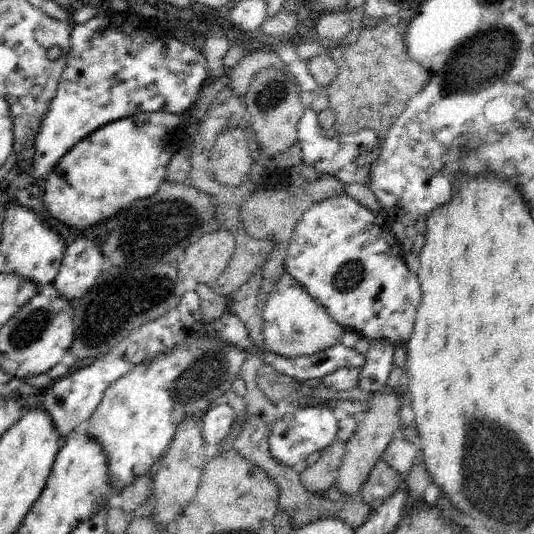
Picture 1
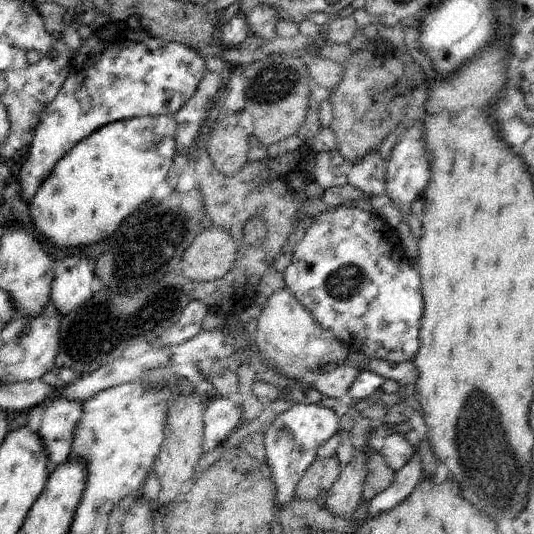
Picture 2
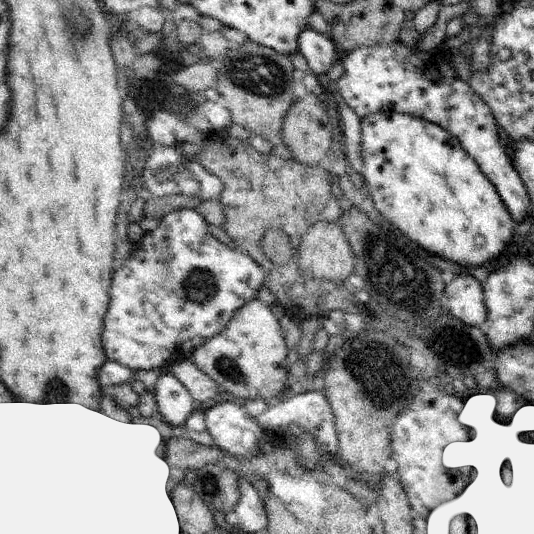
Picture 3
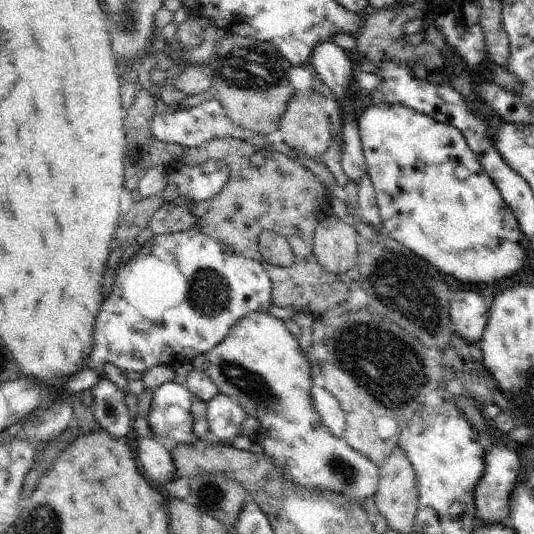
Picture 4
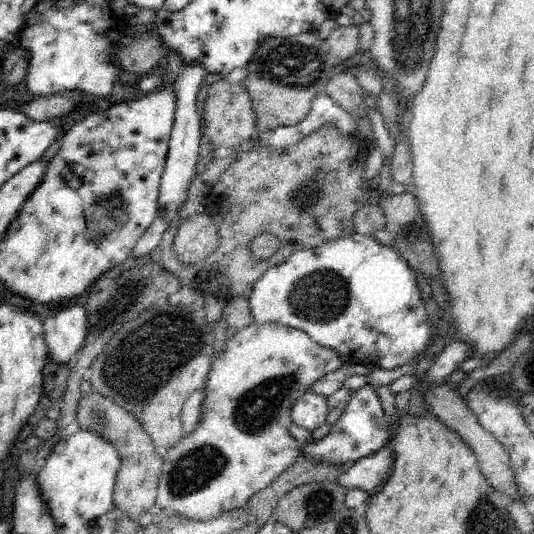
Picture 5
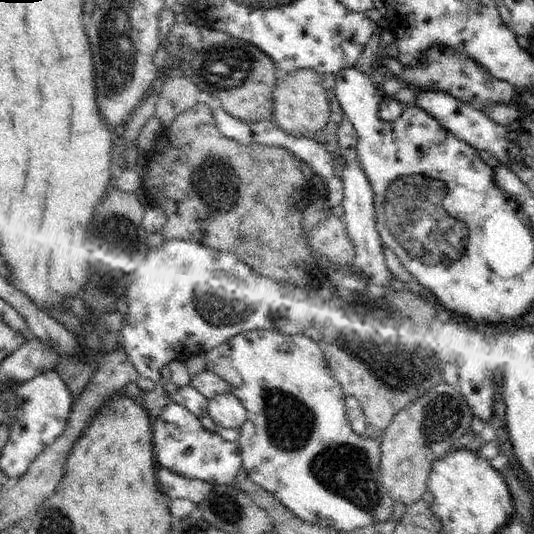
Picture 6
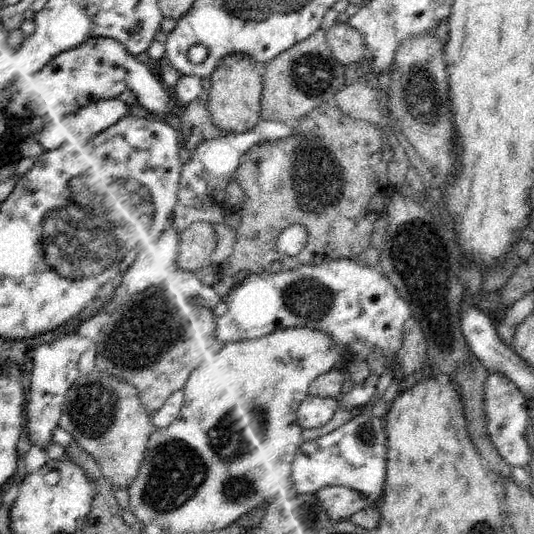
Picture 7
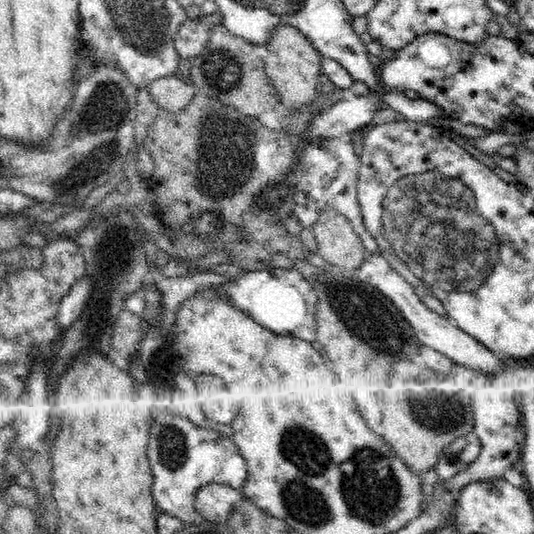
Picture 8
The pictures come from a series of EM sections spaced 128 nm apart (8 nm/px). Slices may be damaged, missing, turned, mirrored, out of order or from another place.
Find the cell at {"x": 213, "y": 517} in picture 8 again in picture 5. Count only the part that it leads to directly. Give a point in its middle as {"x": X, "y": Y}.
{"x": 366, "y": 474}

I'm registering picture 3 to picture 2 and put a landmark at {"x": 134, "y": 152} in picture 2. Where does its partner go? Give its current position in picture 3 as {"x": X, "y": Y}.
{"x": 399, "y": 152}

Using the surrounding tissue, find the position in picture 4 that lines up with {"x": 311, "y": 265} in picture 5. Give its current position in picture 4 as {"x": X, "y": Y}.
{"x": 222, "y": 265}

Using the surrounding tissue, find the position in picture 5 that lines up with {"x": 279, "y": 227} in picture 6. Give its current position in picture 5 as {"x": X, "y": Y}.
{"x": 250, "y": 228}

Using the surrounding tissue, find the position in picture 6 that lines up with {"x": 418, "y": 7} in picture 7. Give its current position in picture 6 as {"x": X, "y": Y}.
{"x": 114, "y": 2}

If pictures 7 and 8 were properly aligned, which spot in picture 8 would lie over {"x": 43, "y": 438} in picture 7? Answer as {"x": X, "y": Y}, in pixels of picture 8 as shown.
{"x": 492, "y": 442}

